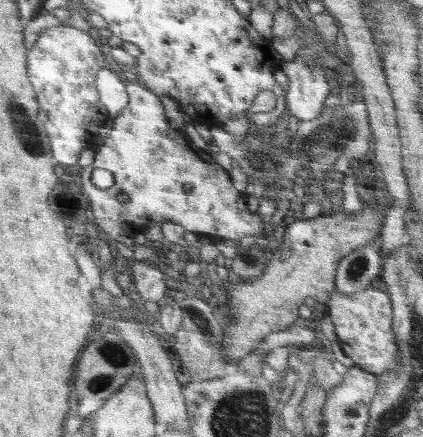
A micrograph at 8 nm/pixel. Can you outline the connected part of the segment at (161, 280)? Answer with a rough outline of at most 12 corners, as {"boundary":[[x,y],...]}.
{"boundary":[[132,260],[143,299],[175,297],[173,282],[153,264]]}

